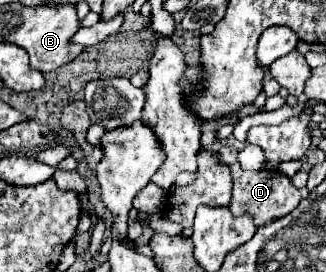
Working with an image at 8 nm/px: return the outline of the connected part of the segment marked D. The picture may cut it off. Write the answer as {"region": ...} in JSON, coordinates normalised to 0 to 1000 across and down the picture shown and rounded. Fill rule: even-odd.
{"region":[[[684,537],[666,566],[709,618],[709,640],[715,640],[715,728],[709,728],[702,757],[709,757],[721,794],[733,794],[745,779],[764,779],[782,801],[782,824],[807,831],[807,824],[819,824],[844,801],[862,801],[862,794],[887,787],[923,743],[917,699],[862,632],[850,632],[850,625],[794,625],[794,632],[739,625],[739,610],[727,596],[727,551],[715,537]]]}

